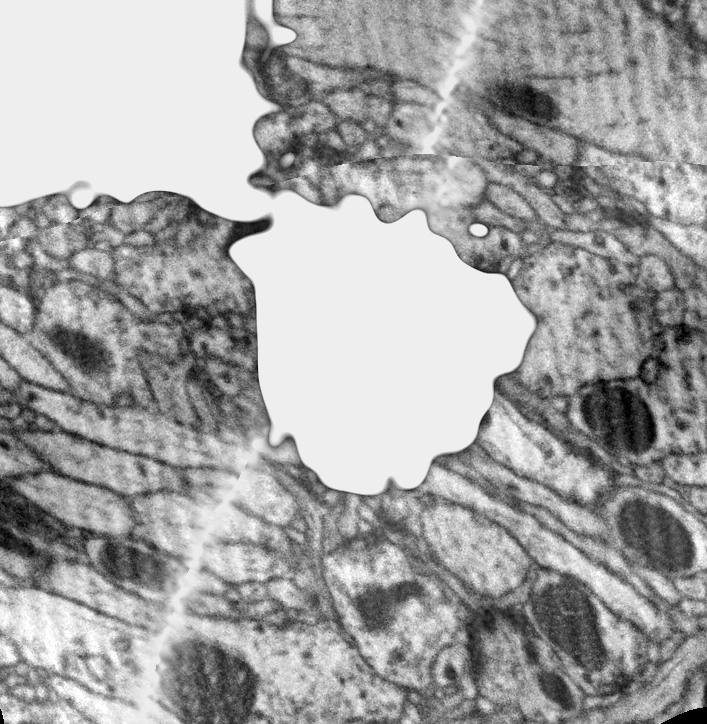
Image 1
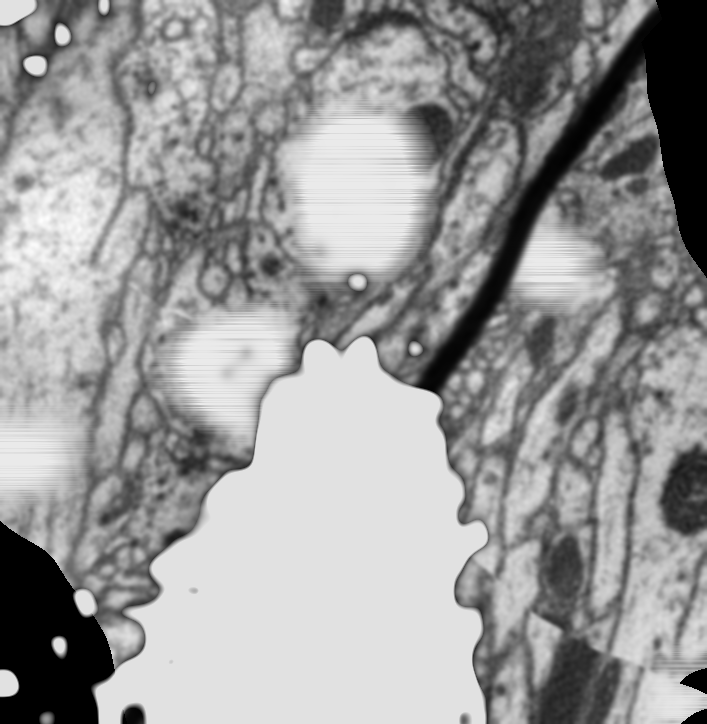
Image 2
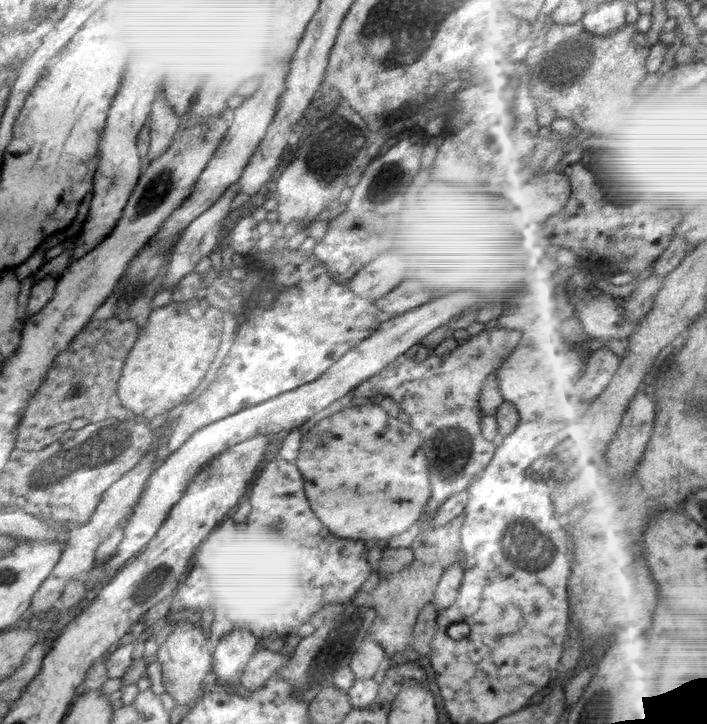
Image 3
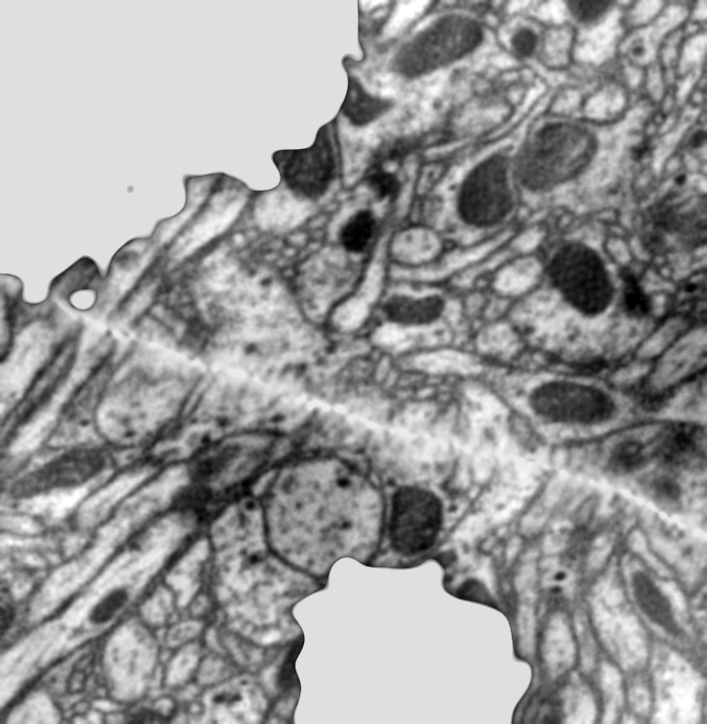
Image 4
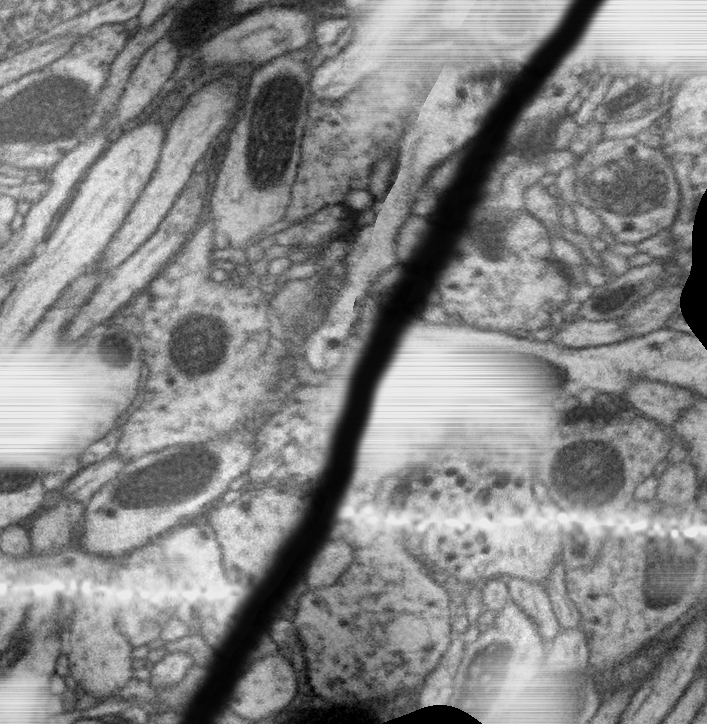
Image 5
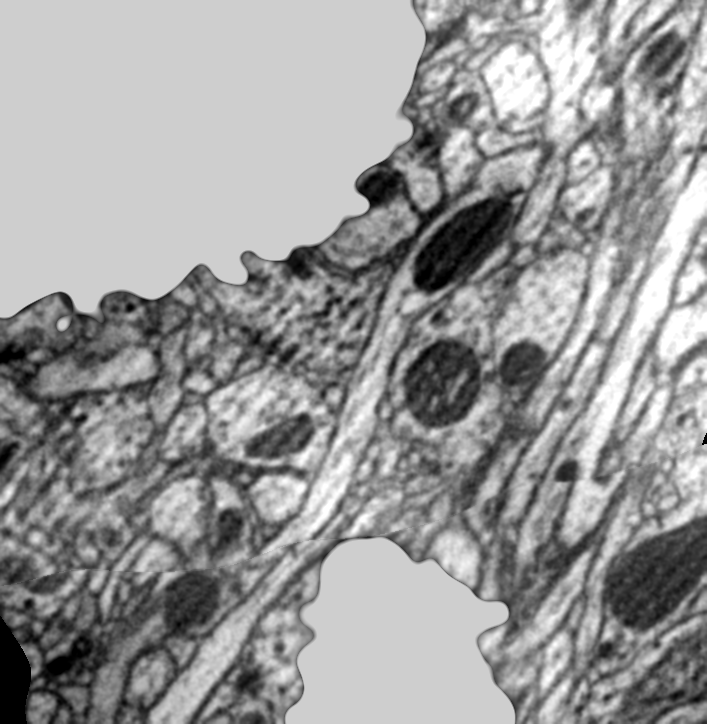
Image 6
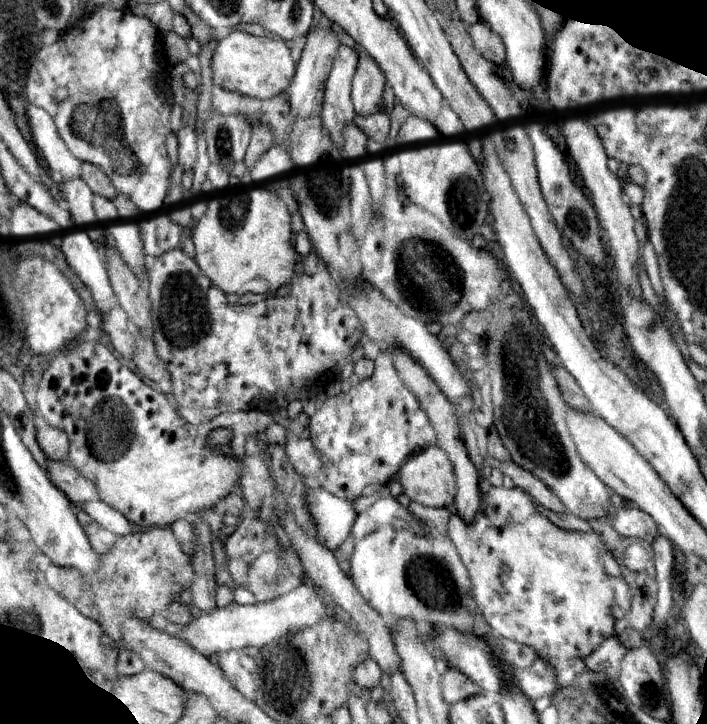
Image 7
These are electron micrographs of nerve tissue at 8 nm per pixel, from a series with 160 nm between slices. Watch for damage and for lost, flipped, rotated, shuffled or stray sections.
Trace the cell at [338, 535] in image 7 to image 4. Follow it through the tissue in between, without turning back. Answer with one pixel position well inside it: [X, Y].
[499, 341]

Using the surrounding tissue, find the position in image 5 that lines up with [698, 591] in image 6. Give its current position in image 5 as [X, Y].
[11, 82]

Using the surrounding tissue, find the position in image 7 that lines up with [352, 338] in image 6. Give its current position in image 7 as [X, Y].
[338, 320]

